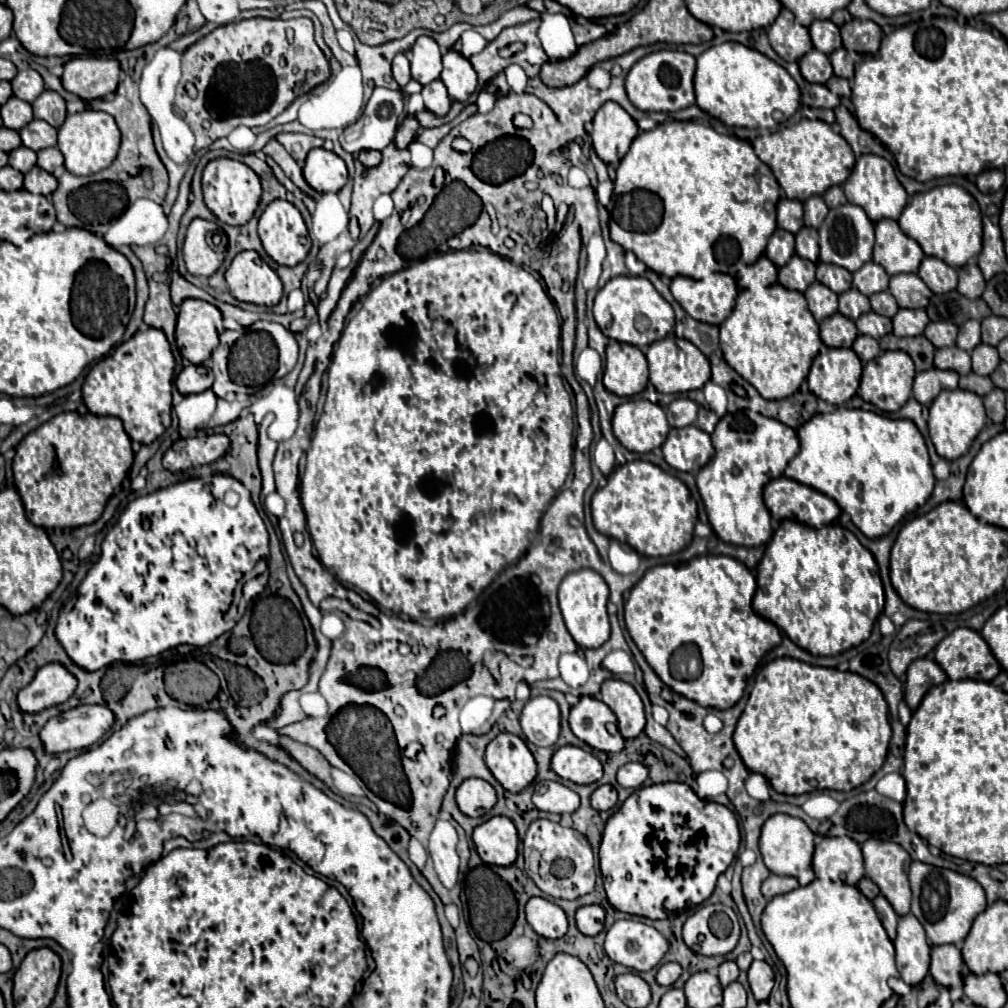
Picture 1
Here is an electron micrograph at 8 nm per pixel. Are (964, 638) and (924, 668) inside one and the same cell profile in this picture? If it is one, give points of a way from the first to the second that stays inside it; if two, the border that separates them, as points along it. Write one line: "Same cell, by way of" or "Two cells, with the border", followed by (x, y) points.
Two cells, with the border (931, 656), (933, 660), (936, 661), (936, 663), (938, 663), (940, 667), (942, 667), (944, 673), (946, 673), (946, 675), (948, 676), (948, 679)

